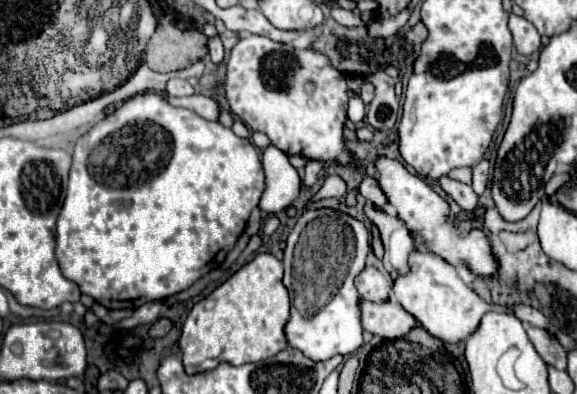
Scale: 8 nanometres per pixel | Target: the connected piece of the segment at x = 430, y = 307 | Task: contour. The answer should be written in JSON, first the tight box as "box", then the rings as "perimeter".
{"box":[393,252,493,344],"perimeter":[[[413,252],[409,266],[409,274],[399,276],[393,284],[395,298],[401,302],[401,306],[437,340],[447,344],[459,344],[467,340],[477,330],[483,314],[493,306],[477,296],[467,284],[463,284],[455,268],[435,254]]]}

